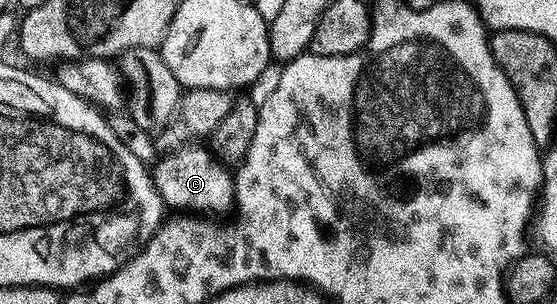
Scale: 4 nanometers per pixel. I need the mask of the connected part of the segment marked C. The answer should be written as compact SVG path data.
M184 143L179 146L181 149L165 157L163 154L150 169L154 187L169 210L187 211L192 215L231 214L236 203L233 174L213 156L211 148L204 146L203 149L200 145L203 144Z

